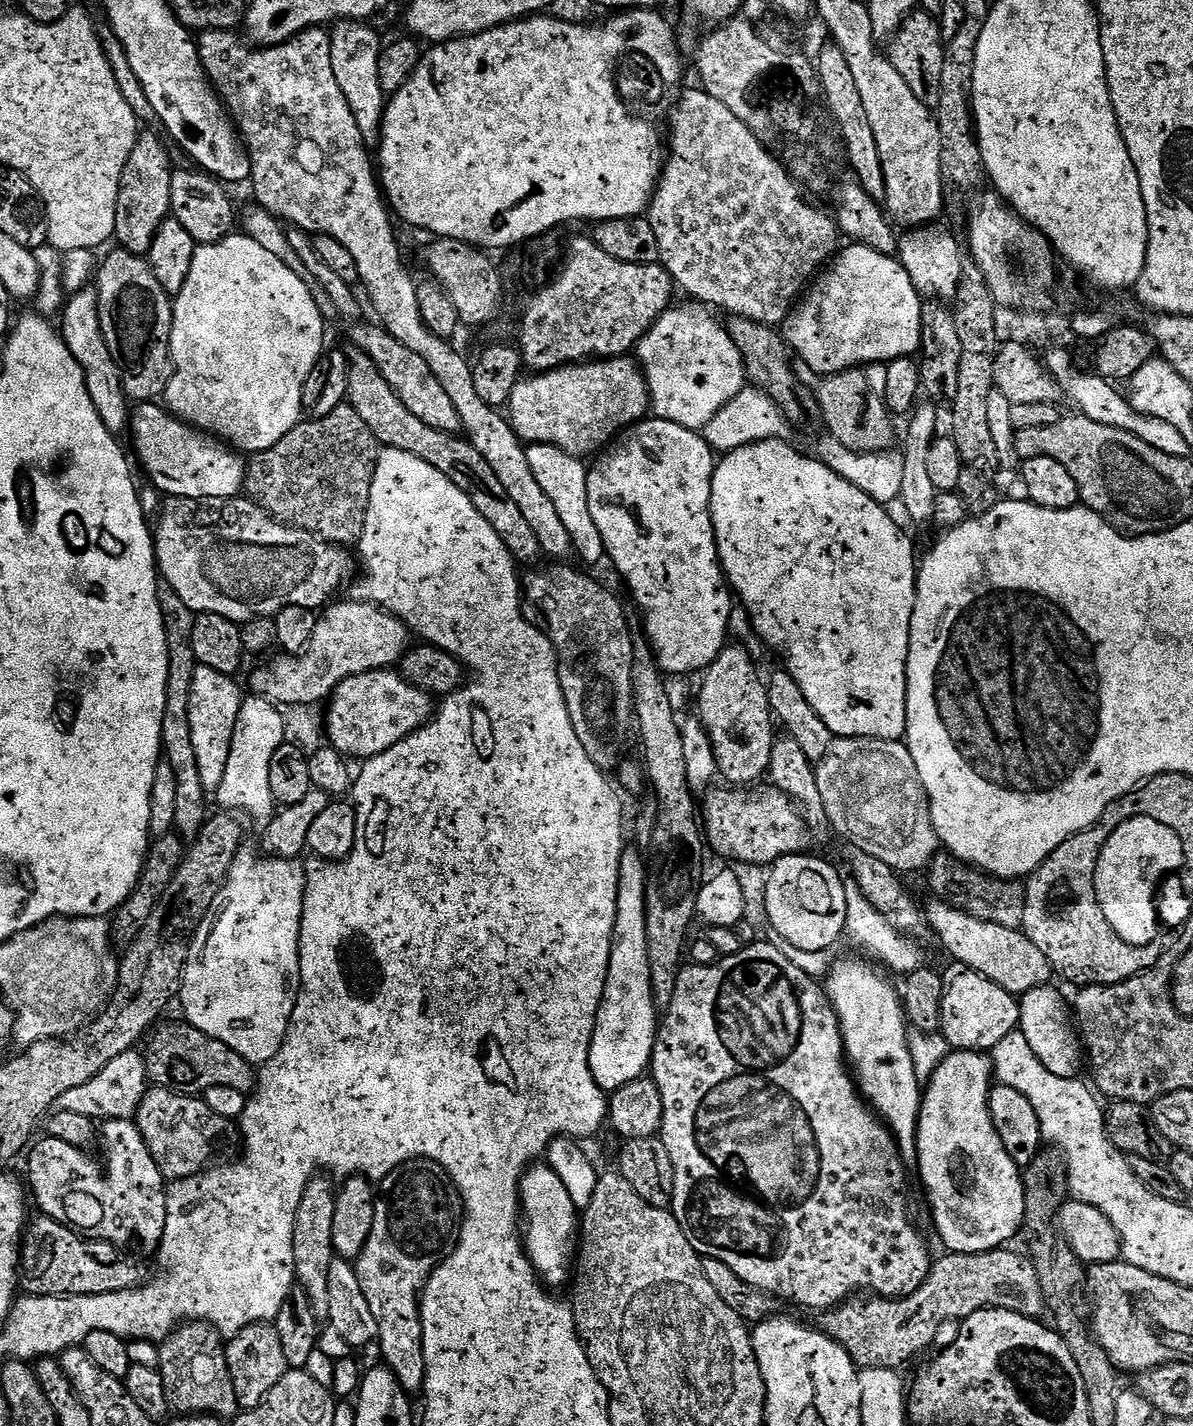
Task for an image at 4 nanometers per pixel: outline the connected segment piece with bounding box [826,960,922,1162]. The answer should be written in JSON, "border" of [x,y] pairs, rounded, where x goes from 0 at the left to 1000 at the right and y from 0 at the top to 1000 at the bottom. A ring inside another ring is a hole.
{"border":[[[704,673],[702,676],[698,675],[692,684],[692,698],[704,715],[709,743],[716,752],[720,768],[744,789],[751,798],[755,811],[764,815],[769,813],[772,773],[769,764],[773,758],[764,742],[763,719],[758,712],[755,696],[752,691],[750,693],[737,682],[738,680],[734,679],[730,679],[724,673]]]}

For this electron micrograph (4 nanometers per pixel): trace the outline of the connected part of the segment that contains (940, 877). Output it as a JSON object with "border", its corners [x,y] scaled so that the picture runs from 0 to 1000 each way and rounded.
{"border":[[[794,596],[785,597],[776,609],[778,623],[784,630],[820,644],[823,647],[833,647],[833,649],[843,649],[852,652],[858,650],[860,641],[860,623],[855,617],[840,617],[830,614],[821,609],[802,603]]]}

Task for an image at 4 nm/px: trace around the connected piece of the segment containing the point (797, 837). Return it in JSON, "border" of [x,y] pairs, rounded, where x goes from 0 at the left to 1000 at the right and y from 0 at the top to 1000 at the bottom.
{"border":[[[646,551],[638,555],[606,552],[598,552],[588,561],[588,583],[596,597],[598,595],[611,604],[646,607],[655,600],[670,600],[680,595],[677,594],[682,587],[677,583],[674,570],[659,557]]]}

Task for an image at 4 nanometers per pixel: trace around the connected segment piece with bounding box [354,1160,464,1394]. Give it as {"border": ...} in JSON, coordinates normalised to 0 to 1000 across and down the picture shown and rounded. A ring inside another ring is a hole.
{"border":[[[345,813],[331,819],[320,829],[320,838],[315,842],[313,863],[310,863],[309,870],[307,871],[303,879],[297,884],[303,908],[310,915],[313,927],[317,927],[315,938],[317,946],[319,945],[319,950],[322,950],[321,956],[328,960],[334,969],[344,978],[355,977],[357,966],[352,910],[362,891],[382,876],[387,859],[389,841],[375,820],[363,813]]]}

